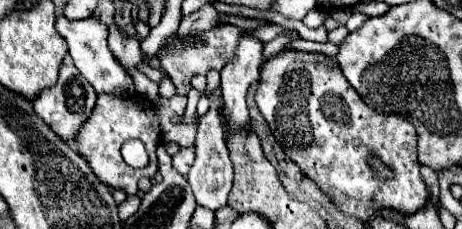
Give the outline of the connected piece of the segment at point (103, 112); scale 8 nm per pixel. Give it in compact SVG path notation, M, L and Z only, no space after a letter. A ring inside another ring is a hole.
M137 92L131 94L131 96L125 96L125 98L99 94L91 116L83 124L83 128L77 132L77 152L87 160L87 164L95 172L95 176L103 184L107 184L109 188L123 190L127 196L137 194L137 182L139 182L141 176L153 178L155 172L157 172L157 156L155 156L157 146L153 142L157 142L157 146L163 142L163 138L161 138L161 122L157 118L155 110L153 110L153 104L149 100L145 100L141 94L137 94ZM137 138L145 144L147 154L149 154L149 166L145 166L143 170L127 166L120 152L124 142L128 139Z

